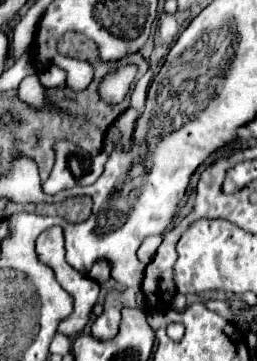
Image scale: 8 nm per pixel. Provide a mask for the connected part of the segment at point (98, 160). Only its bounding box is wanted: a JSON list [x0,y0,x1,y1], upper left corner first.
[43,140,107,194]

